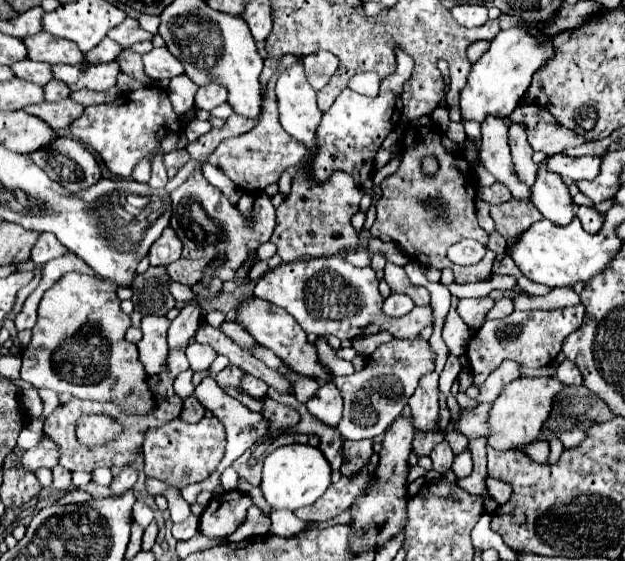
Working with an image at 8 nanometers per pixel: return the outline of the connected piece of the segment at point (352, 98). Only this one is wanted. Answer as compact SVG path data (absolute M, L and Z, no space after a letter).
M396 47L396 61L398 67L392 75L382 79L380 91L376 97L360 95L352 89L344 89L338 99L332 103L332 107L322 115L320 127L316 131L320 141L320 153L316 155L316 161L312 161L314 177L324 181L328 173L334 169L342 169L346 173L352 173L356 185L362 191L372 193L372 171L374 171L374 155L380 149L382 141L396 129L400 117L402 117L402 87L412 77L414 63L408 53L402 53L400 47Z

